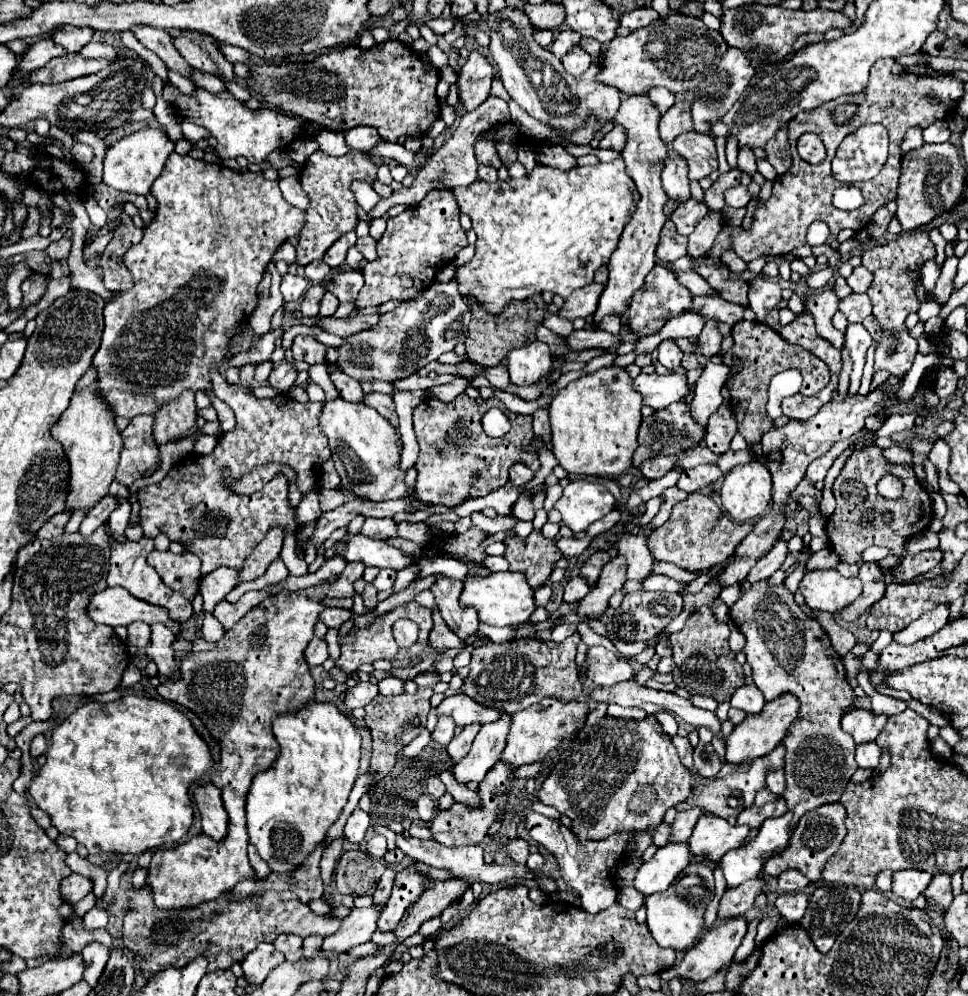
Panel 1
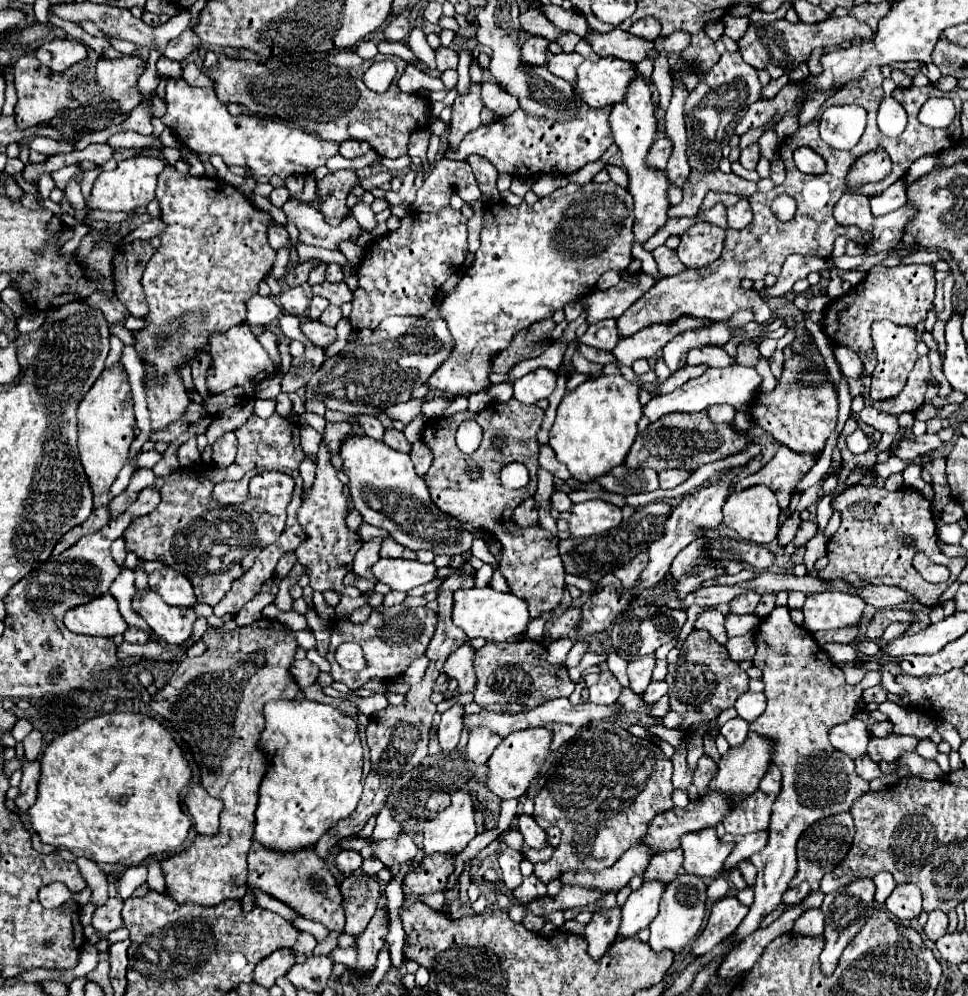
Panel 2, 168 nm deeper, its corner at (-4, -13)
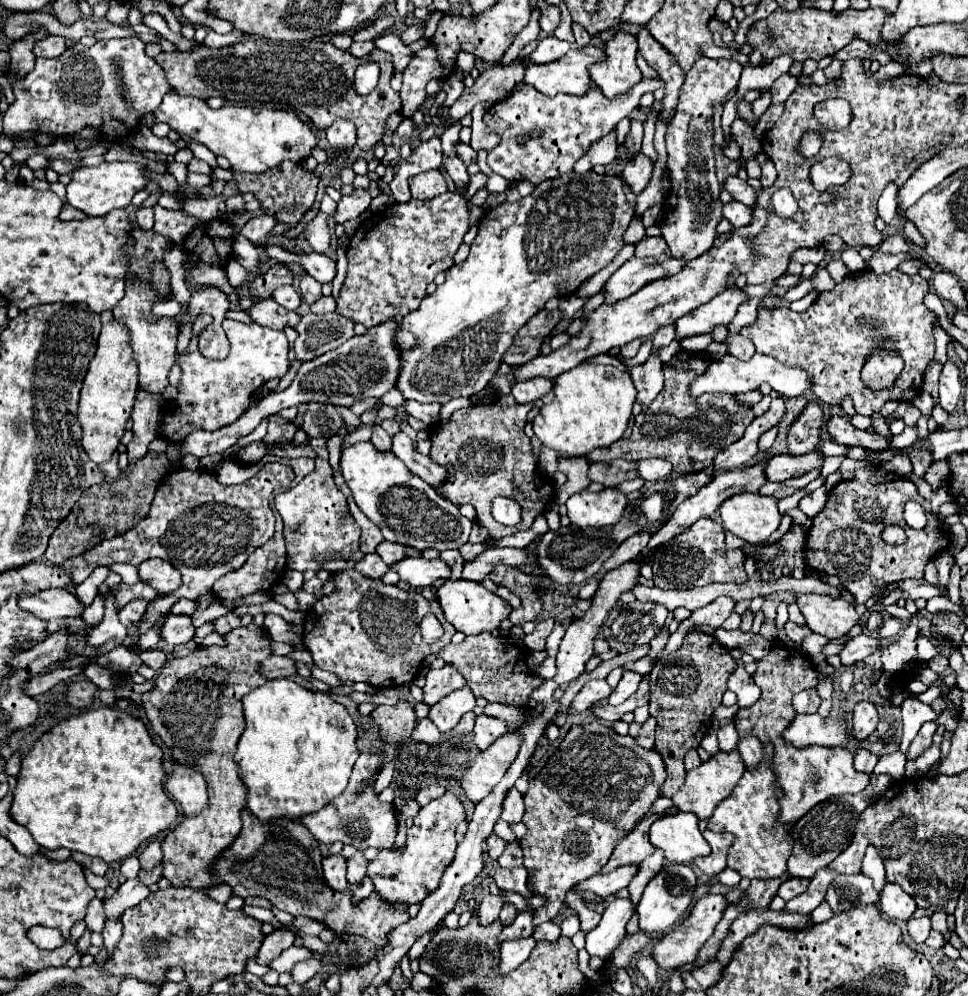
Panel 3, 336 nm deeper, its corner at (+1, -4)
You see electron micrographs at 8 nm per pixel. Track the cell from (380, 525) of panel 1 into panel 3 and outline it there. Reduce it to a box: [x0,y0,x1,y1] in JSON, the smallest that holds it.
[377,542,421,564]

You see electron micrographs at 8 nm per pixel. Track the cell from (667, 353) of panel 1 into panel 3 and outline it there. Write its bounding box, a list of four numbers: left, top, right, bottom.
[675,286,747,340]

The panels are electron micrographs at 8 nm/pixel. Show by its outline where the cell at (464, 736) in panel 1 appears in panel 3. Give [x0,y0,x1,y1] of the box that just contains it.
[473,716,509,750]

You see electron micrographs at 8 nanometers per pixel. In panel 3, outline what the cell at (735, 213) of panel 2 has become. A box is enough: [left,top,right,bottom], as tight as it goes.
[723,202,753,228]

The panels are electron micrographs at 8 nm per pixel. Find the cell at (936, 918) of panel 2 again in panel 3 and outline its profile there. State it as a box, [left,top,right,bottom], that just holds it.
[907,918,931,944]

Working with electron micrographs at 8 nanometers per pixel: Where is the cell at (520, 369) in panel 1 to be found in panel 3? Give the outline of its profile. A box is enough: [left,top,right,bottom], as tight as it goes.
[511,378,553,404]

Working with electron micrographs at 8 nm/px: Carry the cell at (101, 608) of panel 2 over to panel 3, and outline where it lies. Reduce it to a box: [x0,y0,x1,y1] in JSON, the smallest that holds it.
[17,588,85,620]

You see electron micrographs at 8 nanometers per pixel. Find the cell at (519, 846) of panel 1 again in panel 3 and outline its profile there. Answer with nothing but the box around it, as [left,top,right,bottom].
[487,834,505,860]

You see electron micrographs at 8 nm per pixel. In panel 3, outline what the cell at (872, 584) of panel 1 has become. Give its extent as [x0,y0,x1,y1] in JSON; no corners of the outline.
[785,622,811,644]

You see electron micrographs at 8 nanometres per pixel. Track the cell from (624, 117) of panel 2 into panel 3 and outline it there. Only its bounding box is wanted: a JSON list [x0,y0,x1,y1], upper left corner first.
[589,30,643,98]

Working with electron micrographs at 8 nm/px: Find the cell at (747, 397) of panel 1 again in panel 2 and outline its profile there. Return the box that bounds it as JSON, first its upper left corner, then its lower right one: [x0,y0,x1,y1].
[736,341,762,365]

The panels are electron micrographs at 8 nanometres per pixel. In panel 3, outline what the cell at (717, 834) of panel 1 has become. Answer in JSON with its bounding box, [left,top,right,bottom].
[649,812,711,864]

